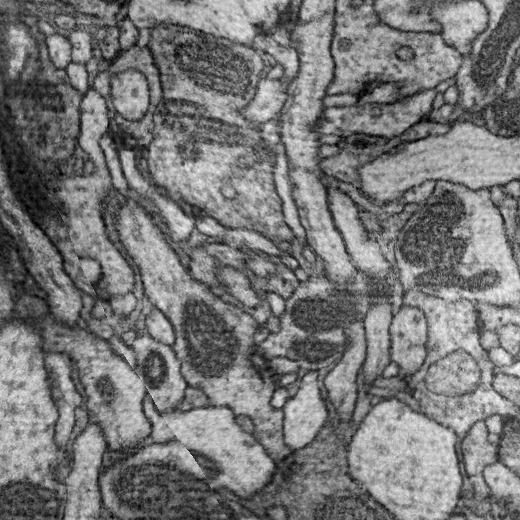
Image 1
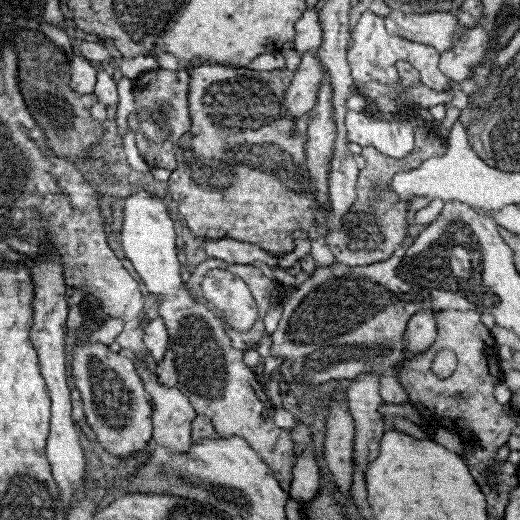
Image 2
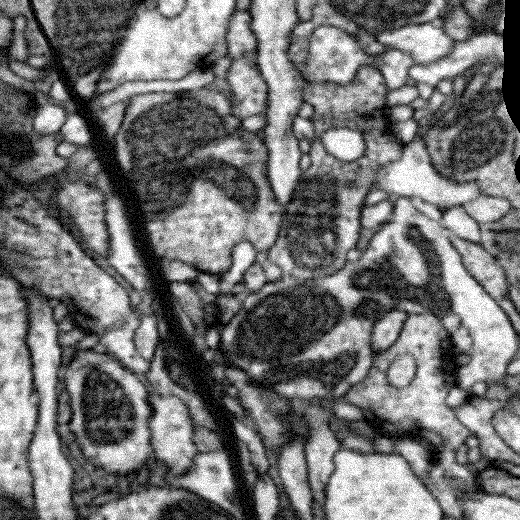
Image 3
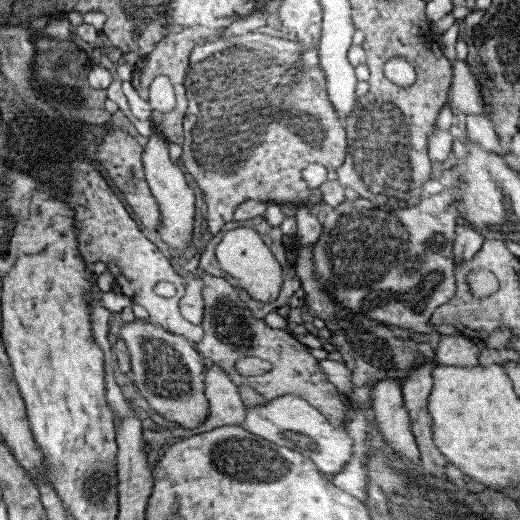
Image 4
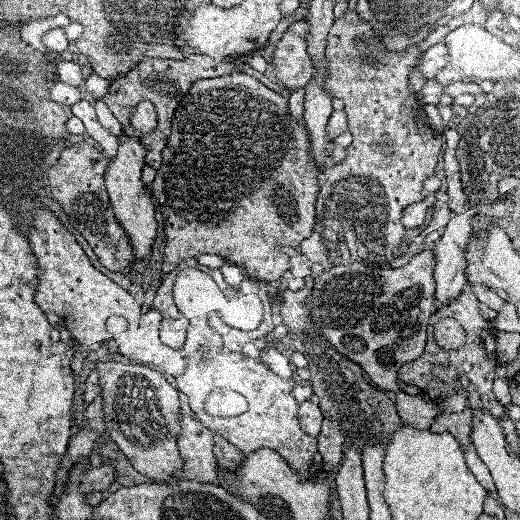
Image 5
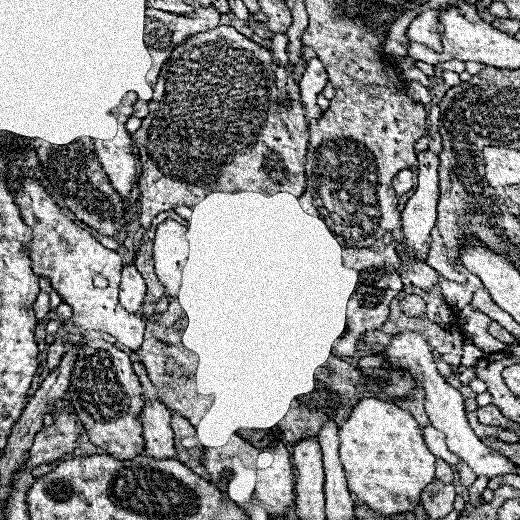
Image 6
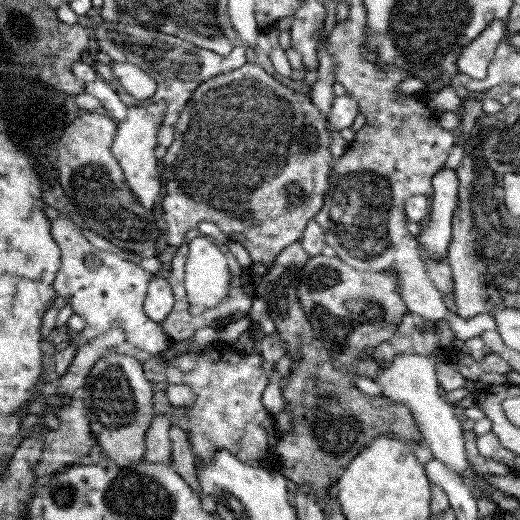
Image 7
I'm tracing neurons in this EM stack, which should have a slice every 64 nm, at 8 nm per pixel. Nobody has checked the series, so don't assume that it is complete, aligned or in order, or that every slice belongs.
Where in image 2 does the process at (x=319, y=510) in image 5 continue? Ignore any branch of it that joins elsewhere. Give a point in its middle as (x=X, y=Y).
(x=229, y=464)

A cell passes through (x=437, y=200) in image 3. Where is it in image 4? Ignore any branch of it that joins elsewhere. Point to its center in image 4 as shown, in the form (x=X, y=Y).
(x=465, y=94)

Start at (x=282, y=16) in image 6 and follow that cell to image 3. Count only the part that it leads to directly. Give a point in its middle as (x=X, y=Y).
(x=247, y=85)

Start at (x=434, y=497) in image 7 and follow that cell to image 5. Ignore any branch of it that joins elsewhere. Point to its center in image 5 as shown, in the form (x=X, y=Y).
(x=492, y=507)

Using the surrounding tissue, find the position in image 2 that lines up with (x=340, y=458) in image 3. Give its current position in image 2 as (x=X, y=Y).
(x=386, y=445)

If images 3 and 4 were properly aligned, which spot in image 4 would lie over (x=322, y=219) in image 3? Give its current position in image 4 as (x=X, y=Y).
(x=388, y=147)

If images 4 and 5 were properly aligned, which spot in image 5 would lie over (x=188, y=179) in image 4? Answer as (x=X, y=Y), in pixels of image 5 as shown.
(x=155, y=209)

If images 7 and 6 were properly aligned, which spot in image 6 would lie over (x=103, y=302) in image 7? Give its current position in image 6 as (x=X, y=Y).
(x=84, y=291)

